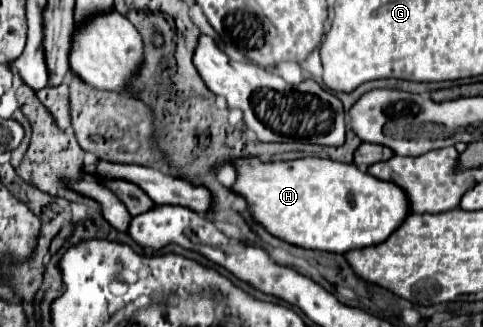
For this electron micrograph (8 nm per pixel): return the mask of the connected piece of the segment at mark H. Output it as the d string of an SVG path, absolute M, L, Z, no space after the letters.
M257 158L237 160L237 182L233 190L253 206L253 216L273 236L303 248L345 254L385 242L411 214L407 194L393 182L373 178L355 164L343 164L329 158L301 158L291 162L261 162Z

